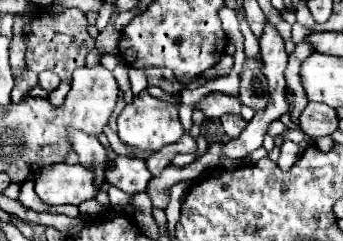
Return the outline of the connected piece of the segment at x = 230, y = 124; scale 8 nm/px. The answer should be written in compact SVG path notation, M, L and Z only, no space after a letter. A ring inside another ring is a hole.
M224 115L224 117L220 117L220 121L230 139L236 139L246 127L246 121L240 115Z

